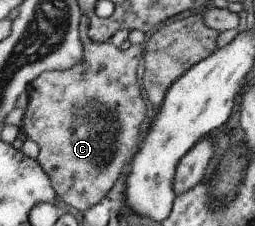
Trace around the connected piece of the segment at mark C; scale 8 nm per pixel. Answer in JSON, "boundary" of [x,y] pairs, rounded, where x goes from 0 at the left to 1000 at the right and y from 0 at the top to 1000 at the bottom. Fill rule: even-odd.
{"boundary":[[[318,71],[306,97],[306,173],[318,190],[322,261],[267,305],[169,314],[122,354],[110,447],[94,478],[82,593],[145,633],[145,726],[196,796],[200,832],[255,903],[329,929],[380,903],[443,823],[459,779],[490,752],[541,642],[545,549],[569,522],[569,451],[529,341],[529,301],[557,248],[557,195],[467,221],[447,195],[369,190],[341,159],[345,97]]]}

